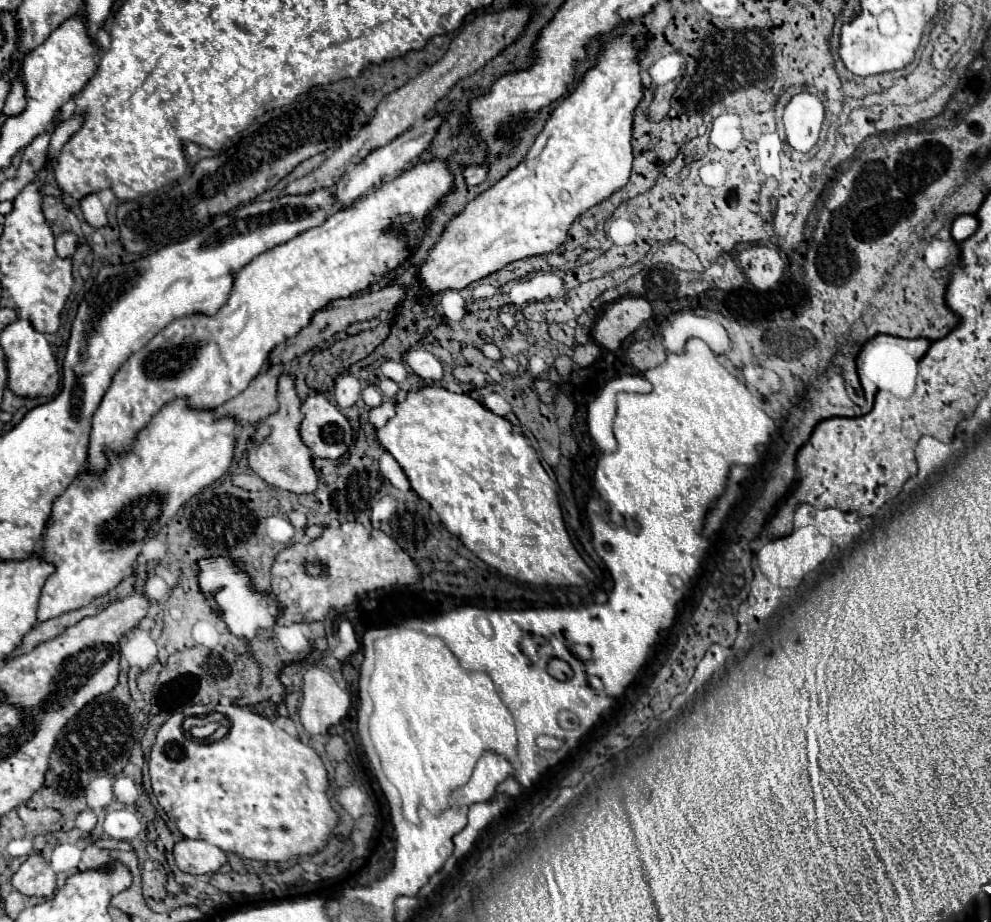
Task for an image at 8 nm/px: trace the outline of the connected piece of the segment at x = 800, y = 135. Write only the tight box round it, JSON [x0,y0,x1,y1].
[783,92,823,152]

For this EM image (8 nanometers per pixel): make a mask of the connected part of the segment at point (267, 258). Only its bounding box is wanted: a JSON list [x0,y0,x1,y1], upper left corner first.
[85,160,453,474]

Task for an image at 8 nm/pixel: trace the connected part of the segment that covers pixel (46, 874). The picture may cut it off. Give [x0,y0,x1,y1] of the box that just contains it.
[11,854,57,898]

